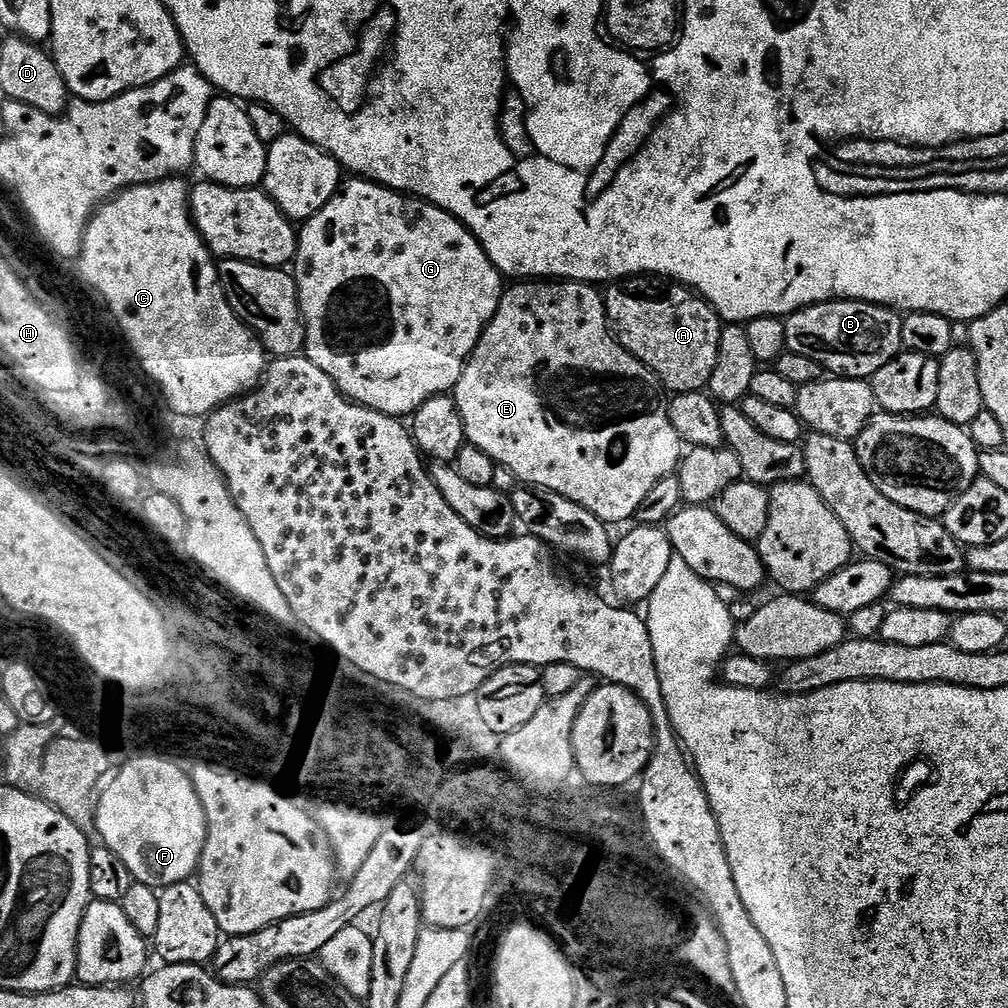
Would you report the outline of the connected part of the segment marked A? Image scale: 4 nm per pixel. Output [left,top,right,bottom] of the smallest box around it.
[603,282,722,393]

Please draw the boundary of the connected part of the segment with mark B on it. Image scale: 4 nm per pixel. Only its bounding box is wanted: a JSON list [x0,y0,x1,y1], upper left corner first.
[784,300,904,380]

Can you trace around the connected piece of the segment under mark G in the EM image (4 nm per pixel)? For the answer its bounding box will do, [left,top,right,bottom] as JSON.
[294,178,506,418]

